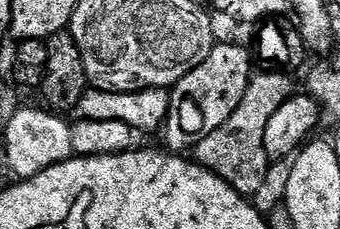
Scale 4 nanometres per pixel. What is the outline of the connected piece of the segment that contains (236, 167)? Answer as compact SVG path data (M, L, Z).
M258 72L251 77L244 92L244 100L236 104L236 112L216 128L216 132L205 134L197 139L198 146L192 153L193 161L206 170L220 176L236 192L243 196L253 196L264 183L265 174L269 172L272 159L264 152L264 132L270 126L272 115L280 109L289 98L294 97L296 87L289 73Z

